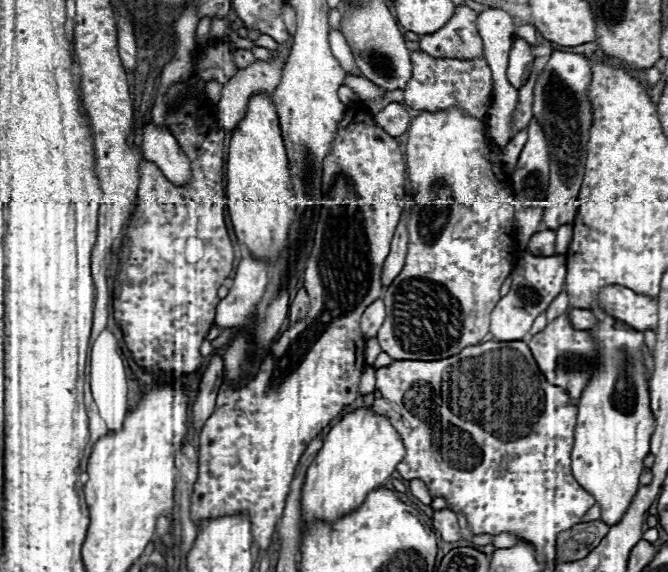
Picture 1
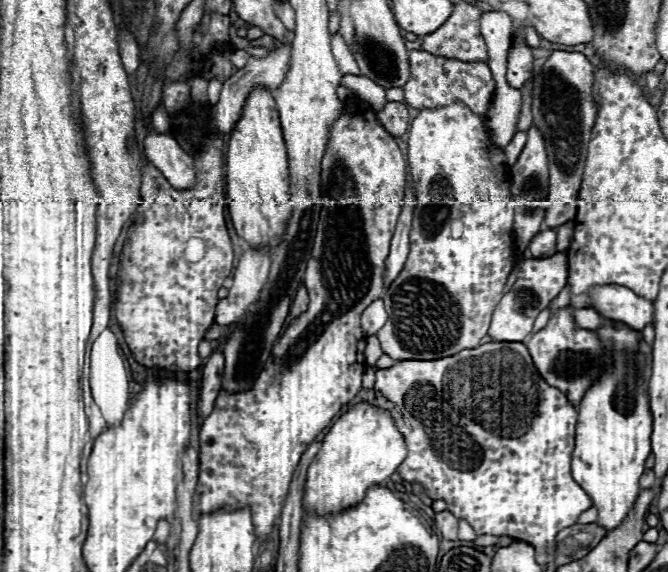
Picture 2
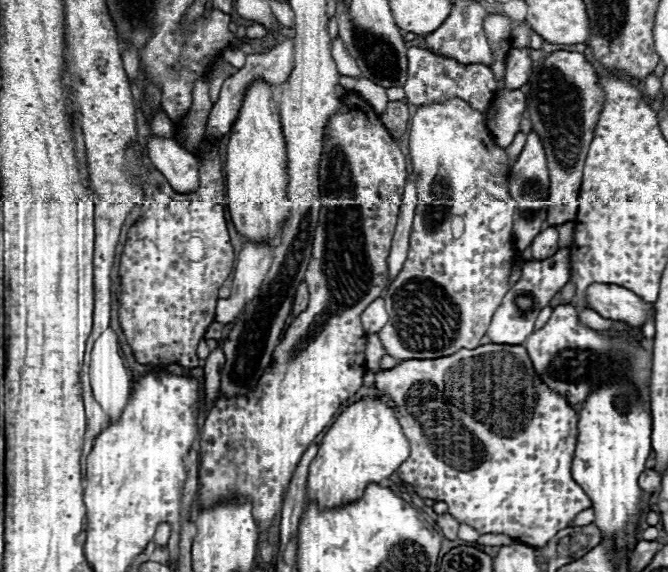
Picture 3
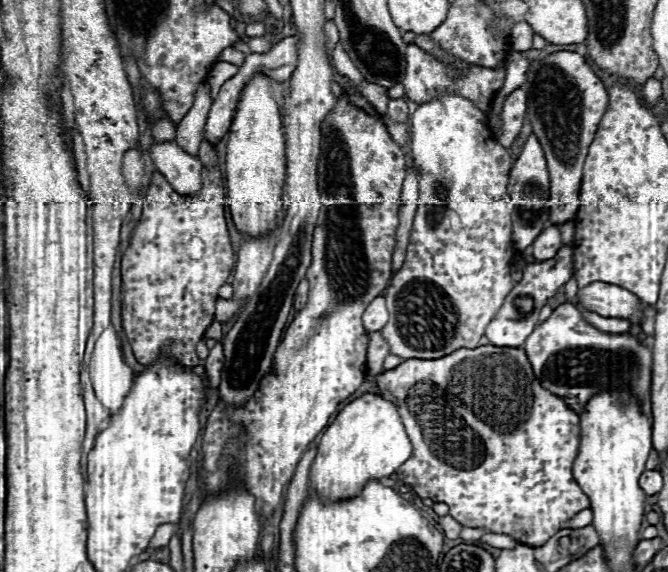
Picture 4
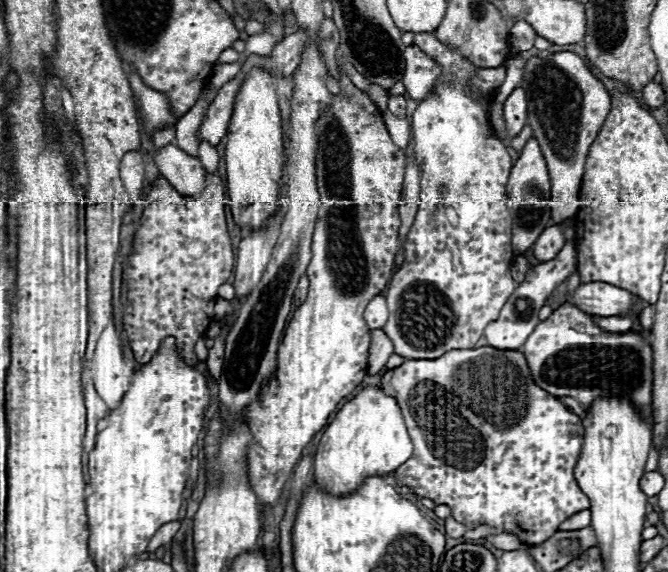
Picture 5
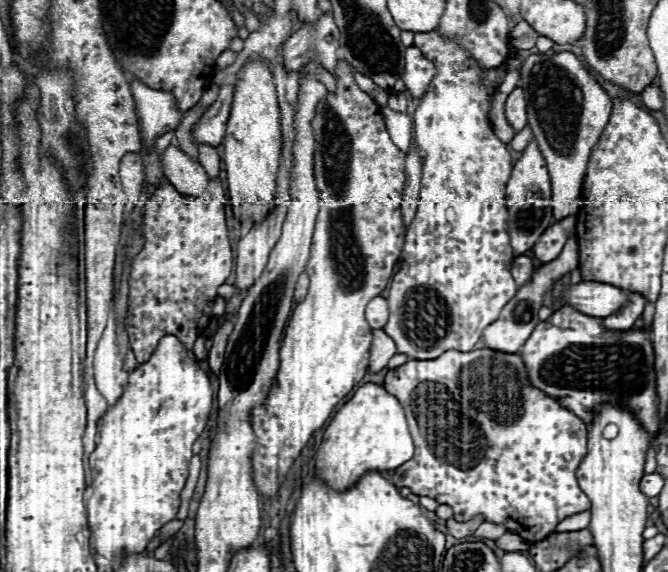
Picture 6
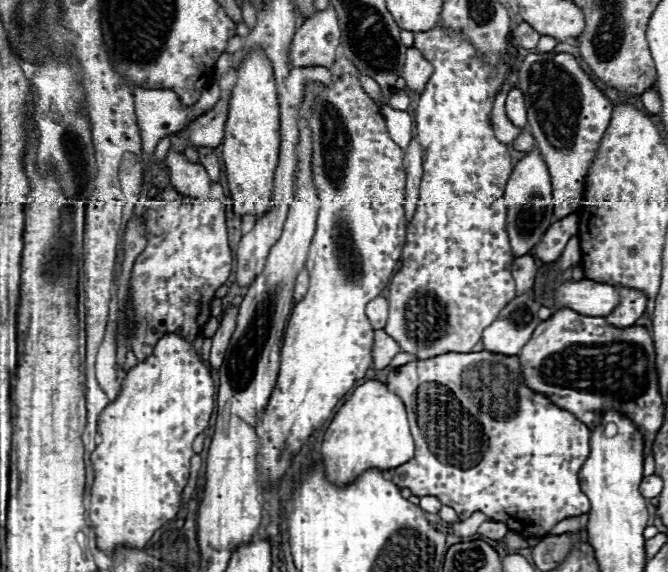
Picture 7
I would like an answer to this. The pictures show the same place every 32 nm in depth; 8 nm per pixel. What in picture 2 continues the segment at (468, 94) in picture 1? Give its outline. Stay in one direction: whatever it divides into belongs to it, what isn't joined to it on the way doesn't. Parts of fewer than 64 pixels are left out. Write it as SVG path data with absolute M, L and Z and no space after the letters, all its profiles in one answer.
M410 50L408 58L410 58L410 78L404 84L408 106L420 110L422 106L446 106L446 102L462 100L476 114L482 114L482 116L486 114L496 88L496 82L492 78L488 64L442 58L426 50Z

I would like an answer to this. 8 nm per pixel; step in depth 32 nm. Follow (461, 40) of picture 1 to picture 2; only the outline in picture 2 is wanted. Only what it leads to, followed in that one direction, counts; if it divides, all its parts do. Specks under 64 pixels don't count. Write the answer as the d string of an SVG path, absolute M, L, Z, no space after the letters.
M468 2L454 4L450 18L436 32L424 36L422 48L460 62L488 62L488 48L480 32L482 14L482 8Z

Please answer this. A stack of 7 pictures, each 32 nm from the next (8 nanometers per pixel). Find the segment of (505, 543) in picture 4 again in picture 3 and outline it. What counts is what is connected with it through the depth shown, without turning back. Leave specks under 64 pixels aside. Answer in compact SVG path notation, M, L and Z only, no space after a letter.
M484 534L478 538L478 544L486 544L486 546L512 546L514 540L506 534Z

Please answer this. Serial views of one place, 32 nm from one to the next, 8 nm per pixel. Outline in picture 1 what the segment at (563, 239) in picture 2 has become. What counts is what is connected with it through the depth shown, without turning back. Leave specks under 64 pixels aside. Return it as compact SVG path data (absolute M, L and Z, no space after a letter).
M566 224L560 226L556 230L556 247L563 248L568 247L570 240L572 239L573 235L573 224Z

